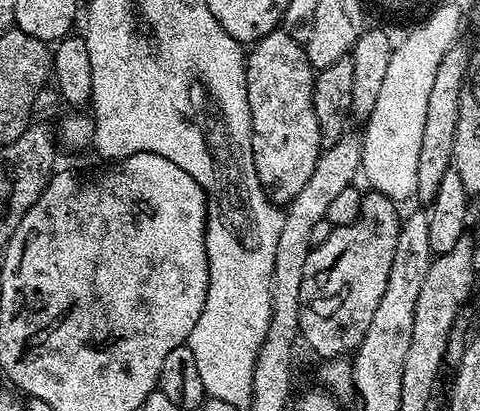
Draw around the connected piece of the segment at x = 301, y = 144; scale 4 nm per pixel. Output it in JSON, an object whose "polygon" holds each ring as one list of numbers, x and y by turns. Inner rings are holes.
{"polygon":[[284,30,273,31,271,35,266,35,257,43,249,48,246,55,246,88,248,89,248,109,252,117,252,157,256,165,256,173,260,185,264,189,266,196,276,205,285,205,296,197,296,193,300,193,300,189,304,189,308,177,312,177,312,169,316,169,316,161,319,155,322,154,324,148,320,141,320,125,316,125,316,109,312,105,312,93,314,92,314,77,316,71,311,67,308,57,306,56,303,44,292,41,292,37,288,37,288,33]]}

